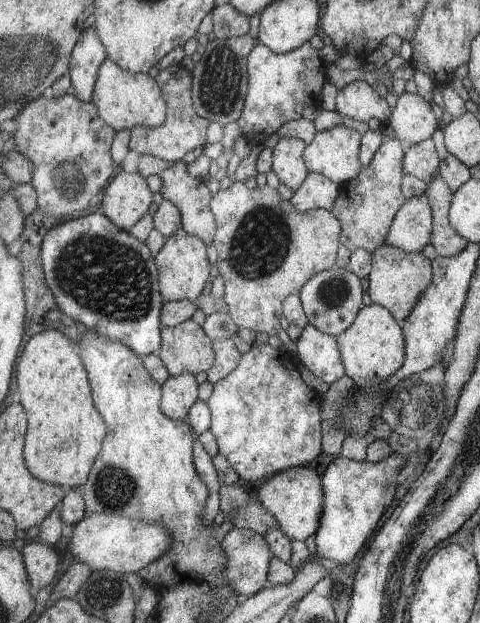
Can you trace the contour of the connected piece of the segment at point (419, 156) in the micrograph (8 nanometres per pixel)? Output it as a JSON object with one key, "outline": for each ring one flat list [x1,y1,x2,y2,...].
{"outline":[[432,138,407,148,405,153,406,174,428,182,432,175,436,175,438,165,441,165,440,159,438,159]]}

